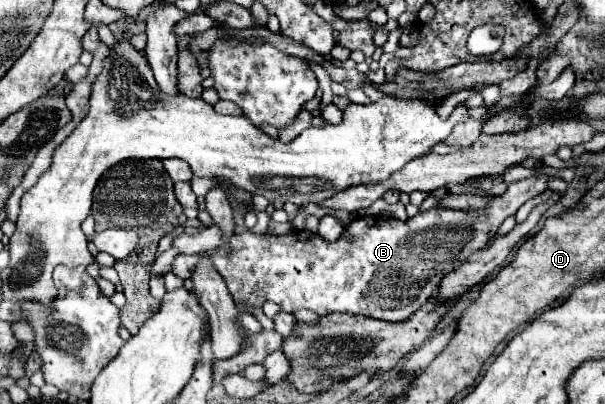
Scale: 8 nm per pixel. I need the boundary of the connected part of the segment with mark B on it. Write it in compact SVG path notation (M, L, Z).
M533 176L533 178L517 180L517 182L509 184L507 190L505 190L501 196L493 198L493 200L491 200L491 206L485 206L483 210L443 210L443 208L429 208L429 210L425 210L425 212L421 212L421 214L417 214L417 216L413 216L413 218L407 218L405 222L403 222L403 220L397 220L397 218L385 218L385 216L361 216L361 218L355 218L355 220L343 230L343 234L339 236L339 240L335 240L335 242L327 242L327 240L323 240L319 234L309 232L309 230L295 230L295 234L287 234L287 236L273 236L273 234L263 234L263 236L259 236L259 234L251 234L251 232L247 230L247 232L243 232L243 234L235 234L235 236L229 240L231 244L227 244L227 250L215 248L213 252L209 250L207 254L211 254L211 260L215 260L215 270L219 270L221 278L223 278L225 284L229 286L231 296L233 296L233 300L235 300L235 304L237 304L239 310L253 312L255 306L263 306L265 300L271 300L271 302L275 302L283 312L295 312L295 310L307 308L307 310L311 310L311 312L315 312L315 314L319 314L319 316L325 316L325 314L331 314L331 312L349 312L349 314L371 316L371 318L387 320L387 322L403 322L403 320L411 318L411 314L413 314L415 310L419 310L419 308L427 302L427 298L429 298L431 294L437 292L437 288L439 288L439 284L441 284L441 278L443 278L445 274L449 274L449 272L453 272L455 268L459 268L475 250L481 250L481 248L497 234L497 230L499 230L499 226L503 224L503 220L505 220L507 216L513 216L527 200L535 198L537 194L541 194L541 192L547 188L547 182L549 182L549 176Z

